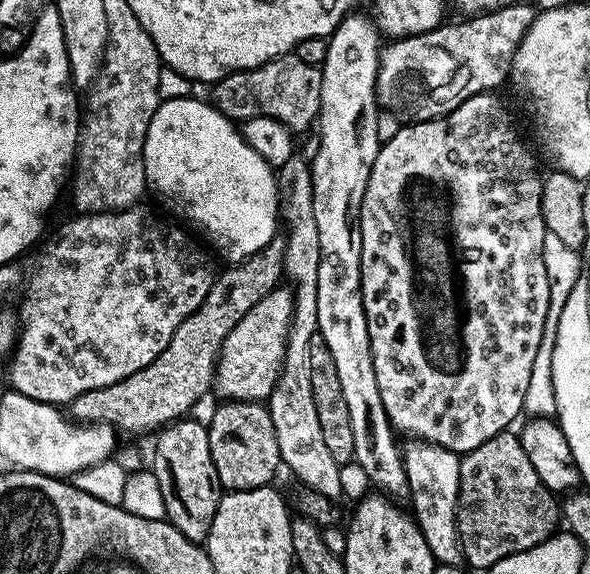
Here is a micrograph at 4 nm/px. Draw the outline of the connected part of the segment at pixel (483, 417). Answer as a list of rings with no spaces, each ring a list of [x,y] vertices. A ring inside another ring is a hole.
[[[494,93],[468,97],[468,101],[464,101],[464,105],[452,109],[452,113],[448,113],[444,117],[402,126],[400,133],[396,133],[396,137],[392,137],[392,141],[383,143],[378,148],[376,161],[372,165],[372,173],[368,177],[368,189],[364,193],[362,212],[360,213],[362,300],[364,301],[364,313],[368,321],[368,337],[372,345],[372,365],[376,369],[376,389],[380,391],[380,401],[384,401],[384,413],[388,413],[390,425],[395,432],[402,434],[403,431],[404,434],[410,435],[406,437],[411,440],[435,443],[438,447],[459,453],[465,453],[484,445],[484,441],[496,437],[496,433],[507,430],[511,426],[510,422],[517,415],[521,416],[523,414],[524,393],[528,393],[528,381],[532,377],[532,361],[536,361],[536,353],[542,344],[546,318],[548,317],[548,269],[544,269],[544,257],[542,256],[544,253],[544,237],[548,234],[542,216],[542,181],[544,175],[543,172],[538,172],[538,163],[534,160],[533,153],[526,148],[525,141],[518,136],[518,131],[514,128],[513,121],[510,120],[509,109],[497,99],[498,97]]]

